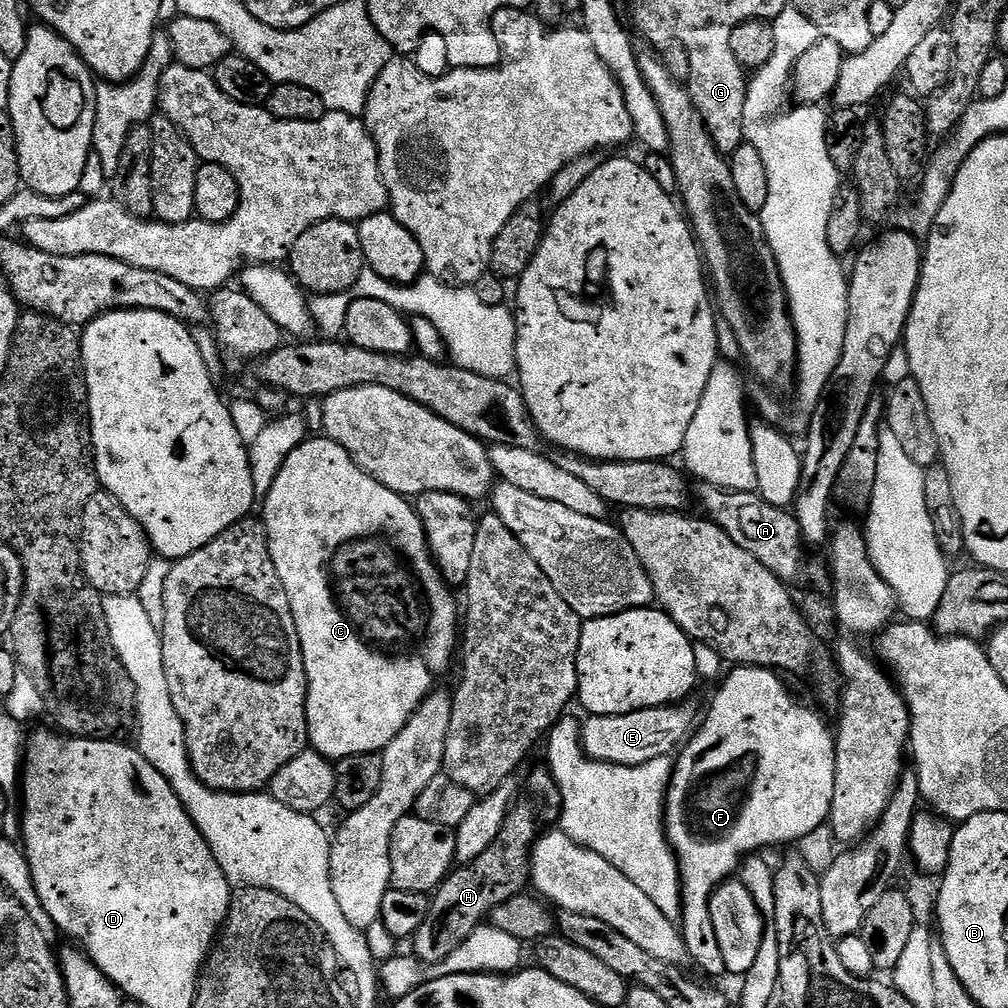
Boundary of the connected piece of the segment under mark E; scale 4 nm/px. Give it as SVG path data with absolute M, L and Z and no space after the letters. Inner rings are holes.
M688 706L643 708L617 716L588 716L580 730L580 743L584 746L584 753L591 760L622 766L638 766L654 758L672 756L689 739L694 728L692 712L684 707Z

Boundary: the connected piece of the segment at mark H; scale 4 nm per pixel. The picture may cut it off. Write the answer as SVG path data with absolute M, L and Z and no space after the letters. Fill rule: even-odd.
M551 768L534 769L524 786L522 784L522 798L517 799L509 810L497 840L477 860L453 871L436 889L428 905L426 922L422 922L414 937L415 959L431 966L450 958L450 954L454 954L454 950L458 950L458 946L491 917L495 908L521 895L532 879L532 849L536 847L536 841L559 825L563 812L564 799Z

